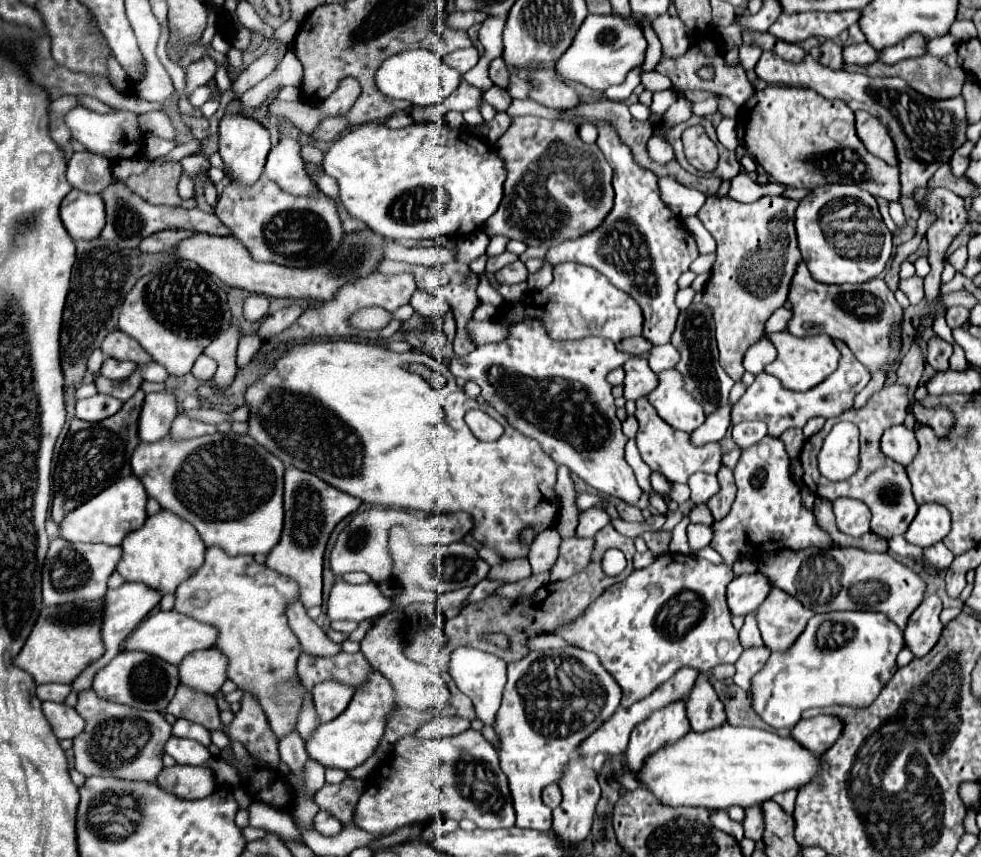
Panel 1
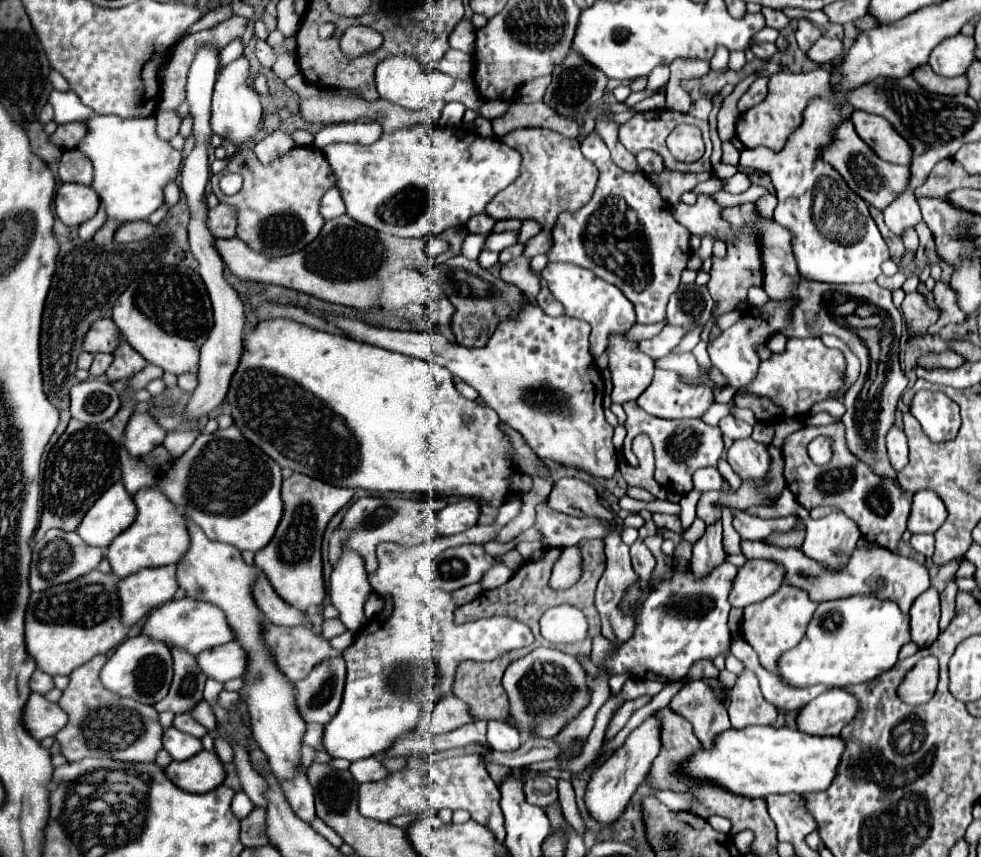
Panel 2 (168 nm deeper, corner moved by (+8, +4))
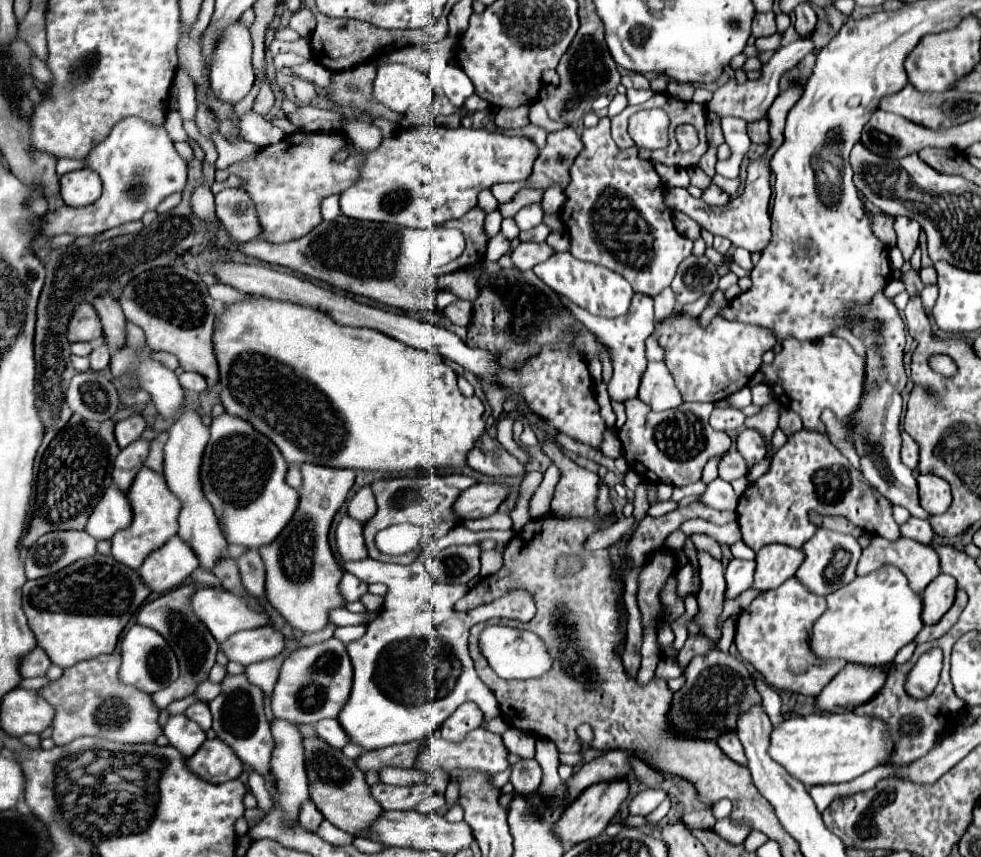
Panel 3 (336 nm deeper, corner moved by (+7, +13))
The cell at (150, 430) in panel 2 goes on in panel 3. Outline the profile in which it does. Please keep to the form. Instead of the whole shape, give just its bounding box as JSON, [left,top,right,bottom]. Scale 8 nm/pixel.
[113,438,149,490]

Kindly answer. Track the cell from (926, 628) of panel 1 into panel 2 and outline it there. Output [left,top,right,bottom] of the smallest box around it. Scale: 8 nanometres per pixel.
[910,587,940,647]

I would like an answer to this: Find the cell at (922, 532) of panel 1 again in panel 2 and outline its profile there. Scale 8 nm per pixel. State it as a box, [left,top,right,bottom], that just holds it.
[908,491,946,533]

